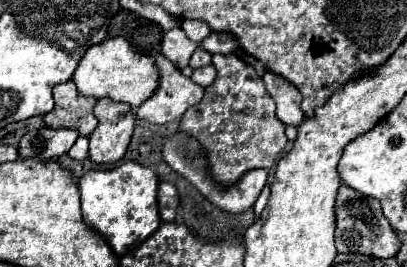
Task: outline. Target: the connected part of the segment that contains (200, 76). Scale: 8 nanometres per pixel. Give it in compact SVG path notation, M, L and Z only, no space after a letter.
M204 66L204 68L196 68L194 70L194 74L192 74L192 80L196 82L196 84L200 84L200 86L208 86L208 84L212 84L214 80L216 80L216 68L214 66Z

